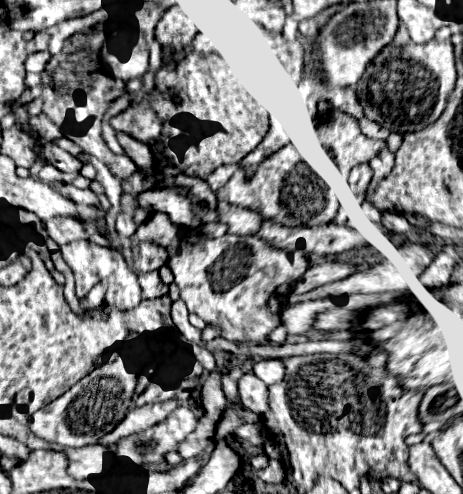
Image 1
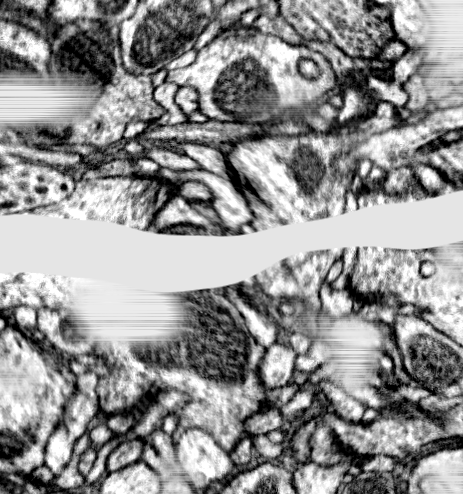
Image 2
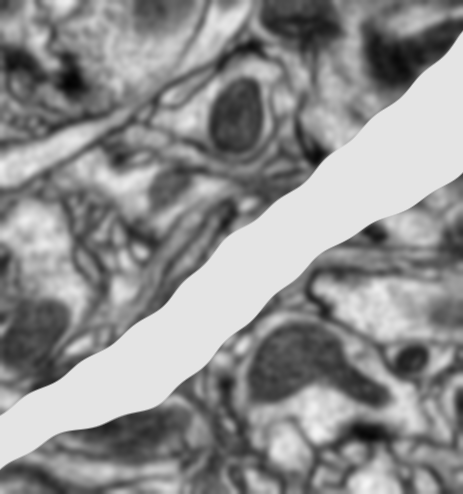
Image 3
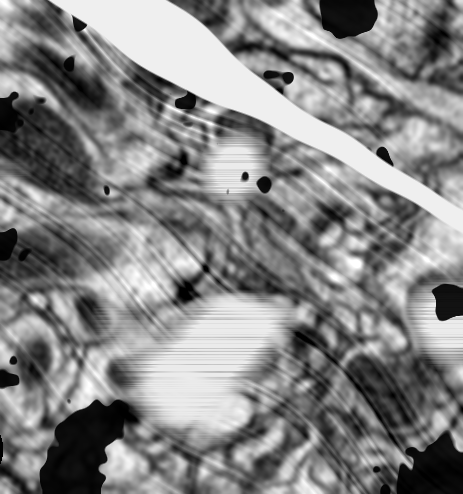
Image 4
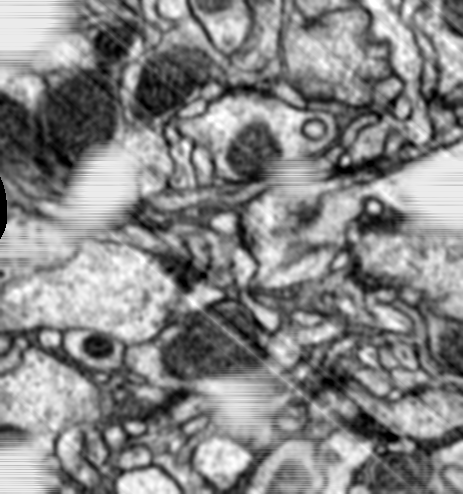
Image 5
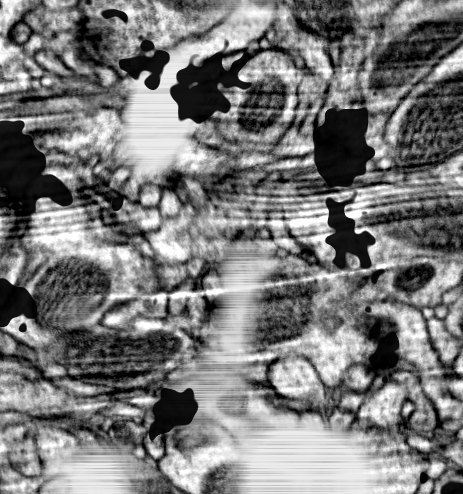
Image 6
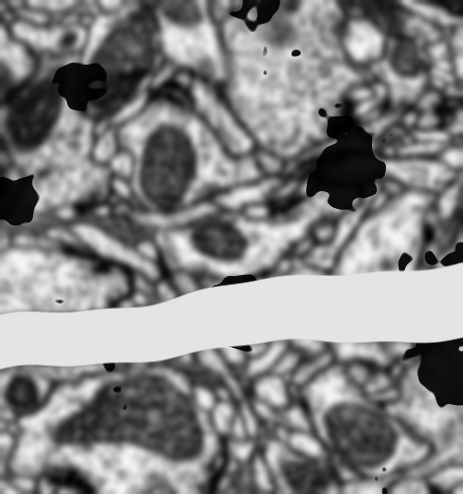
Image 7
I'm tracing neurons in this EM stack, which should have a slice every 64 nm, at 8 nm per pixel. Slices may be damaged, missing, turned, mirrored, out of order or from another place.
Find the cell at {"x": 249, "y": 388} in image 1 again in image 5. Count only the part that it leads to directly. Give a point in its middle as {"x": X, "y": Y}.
{"x": 283, "y": 354}

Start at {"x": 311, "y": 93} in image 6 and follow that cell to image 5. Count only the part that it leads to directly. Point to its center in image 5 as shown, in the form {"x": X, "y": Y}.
{"x": 201, "y": 160}

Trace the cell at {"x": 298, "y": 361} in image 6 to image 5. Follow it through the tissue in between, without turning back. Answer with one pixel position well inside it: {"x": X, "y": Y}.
{"x": 221, "y": 462}

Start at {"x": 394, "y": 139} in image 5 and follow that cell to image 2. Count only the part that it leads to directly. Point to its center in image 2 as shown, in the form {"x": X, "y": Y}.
{"x": 299, "y": 197}

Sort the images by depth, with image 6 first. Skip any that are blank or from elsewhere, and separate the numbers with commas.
6, 4, 3, 7, 1, 2, 5

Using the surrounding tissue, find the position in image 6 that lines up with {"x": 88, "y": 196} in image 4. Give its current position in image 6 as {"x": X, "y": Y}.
{"x": 405, "y": 167}

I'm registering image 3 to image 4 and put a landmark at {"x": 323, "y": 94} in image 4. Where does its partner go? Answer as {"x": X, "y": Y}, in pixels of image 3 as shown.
{"x": 175, "y": 117}

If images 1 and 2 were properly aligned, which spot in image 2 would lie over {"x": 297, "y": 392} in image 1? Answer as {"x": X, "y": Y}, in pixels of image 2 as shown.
{"x": 240, "y": 346}

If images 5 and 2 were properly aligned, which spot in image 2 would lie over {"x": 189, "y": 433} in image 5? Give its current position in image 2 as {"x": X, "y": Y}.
{"x": 171, "y": 428}

